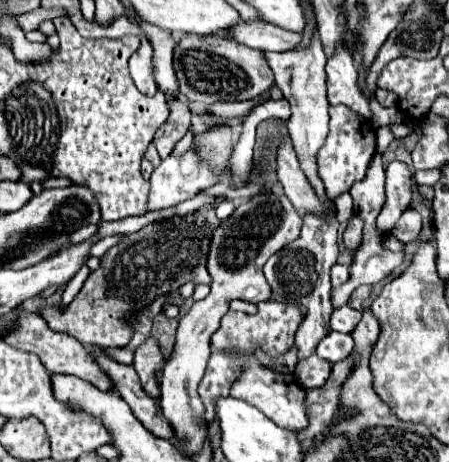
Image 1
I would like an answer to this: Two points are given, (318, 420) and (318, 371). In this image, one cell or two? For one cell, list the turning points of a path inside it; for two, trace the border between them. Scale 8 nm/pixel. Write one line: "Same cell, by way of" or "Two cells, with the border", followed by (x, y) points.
Two cells, with the border (304, 388), (315, 388), (325, 385), (325, 383), (329, 380), (332, 371), (332, 364)

